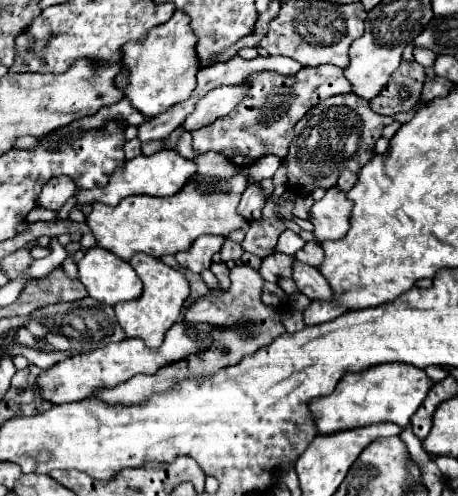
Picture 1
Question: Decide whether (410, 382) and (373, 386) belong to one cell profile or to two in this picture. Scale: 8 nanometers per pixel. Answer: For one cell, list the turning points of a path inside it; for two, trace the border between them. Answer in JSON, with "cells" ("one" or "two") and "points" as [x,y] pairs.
{"cells":"one","points":[[391,387]]}

